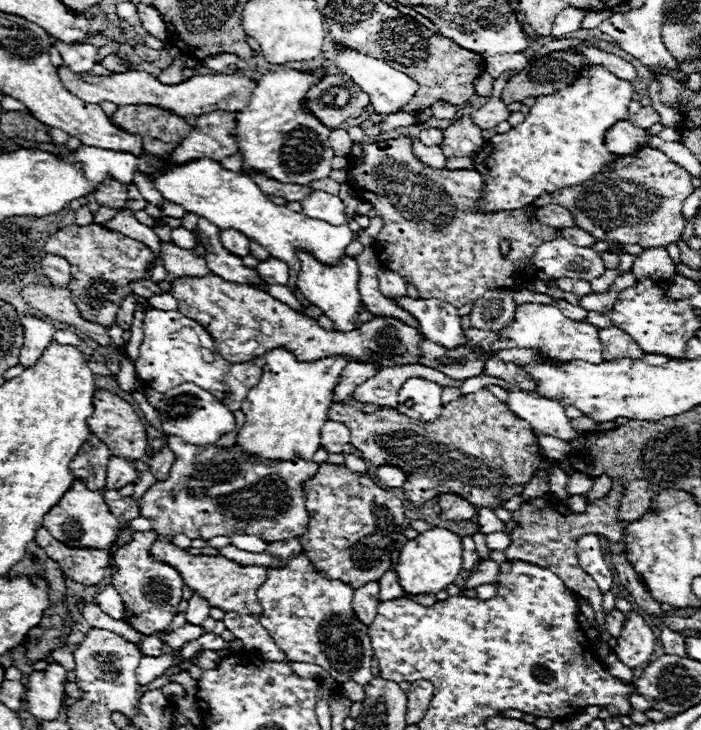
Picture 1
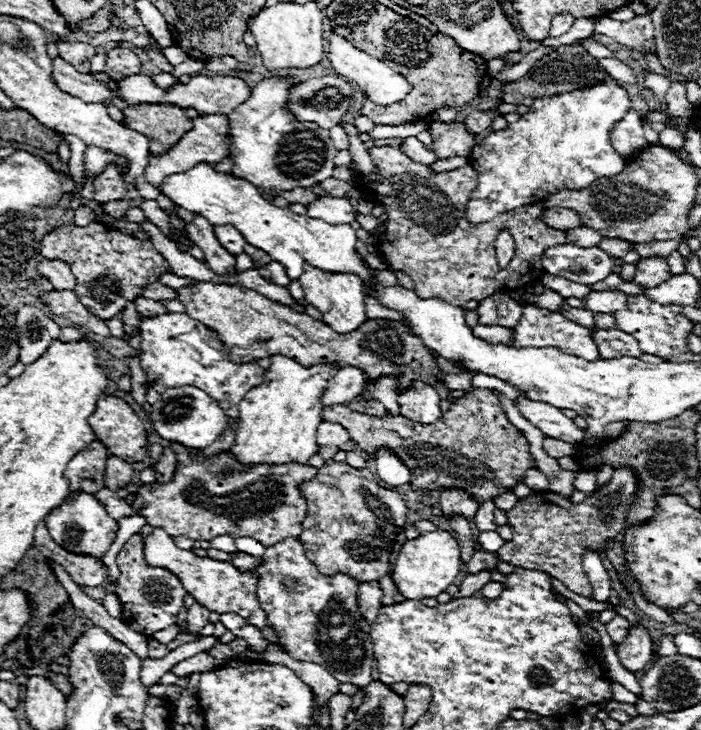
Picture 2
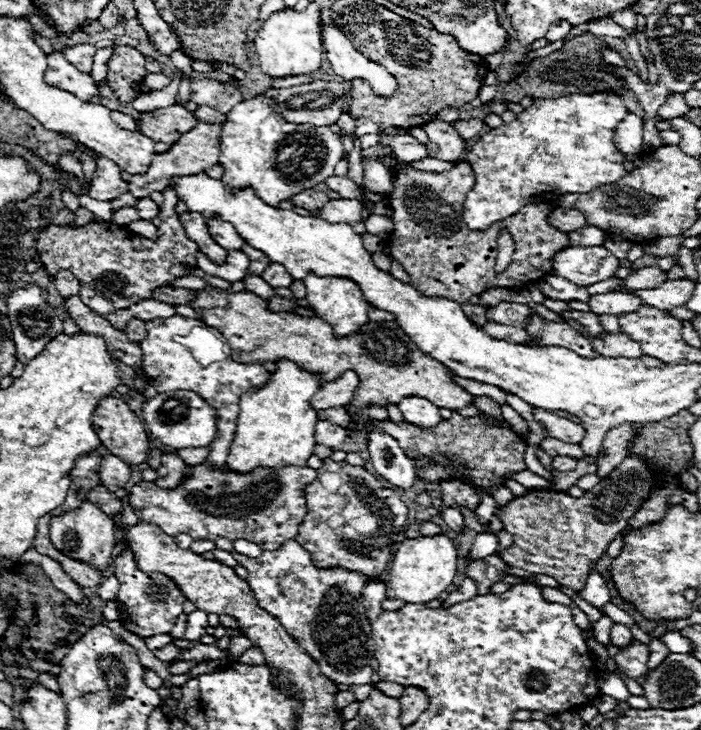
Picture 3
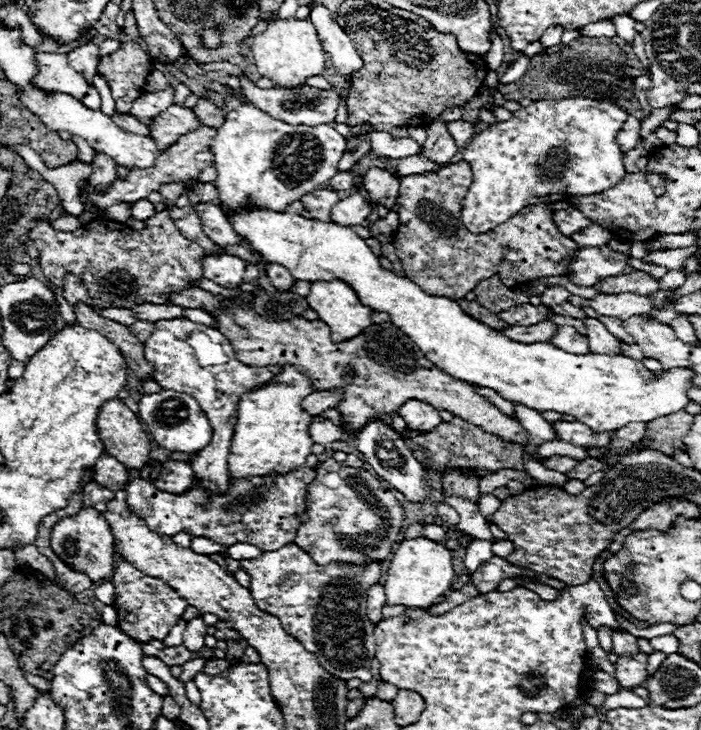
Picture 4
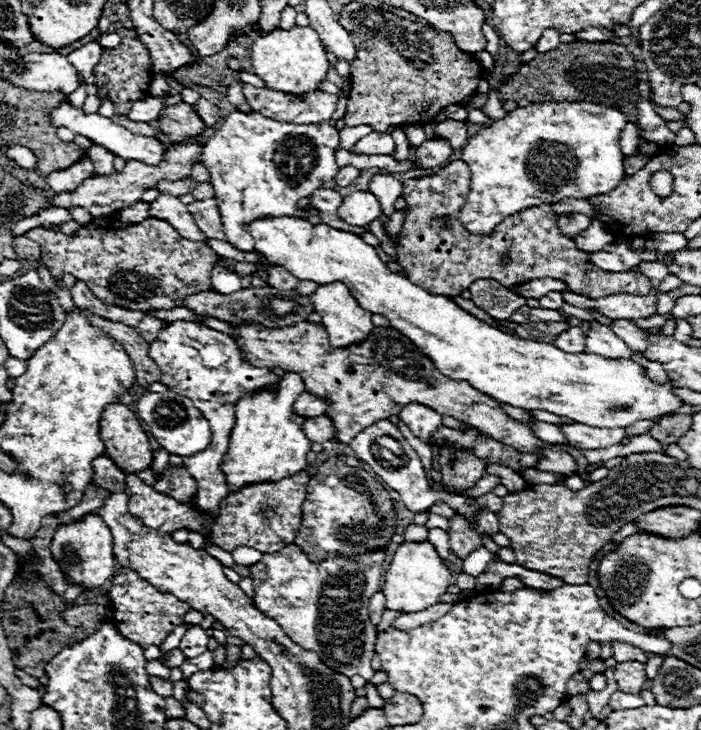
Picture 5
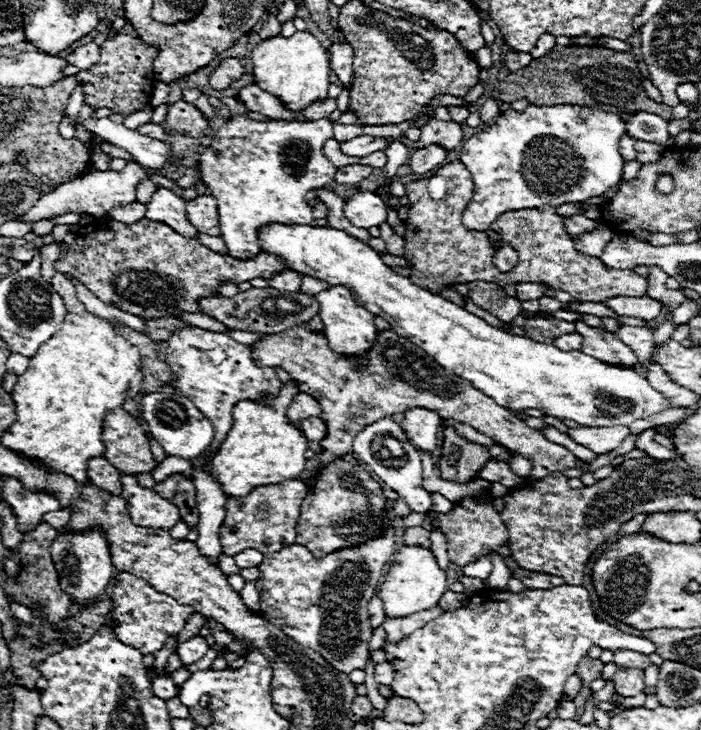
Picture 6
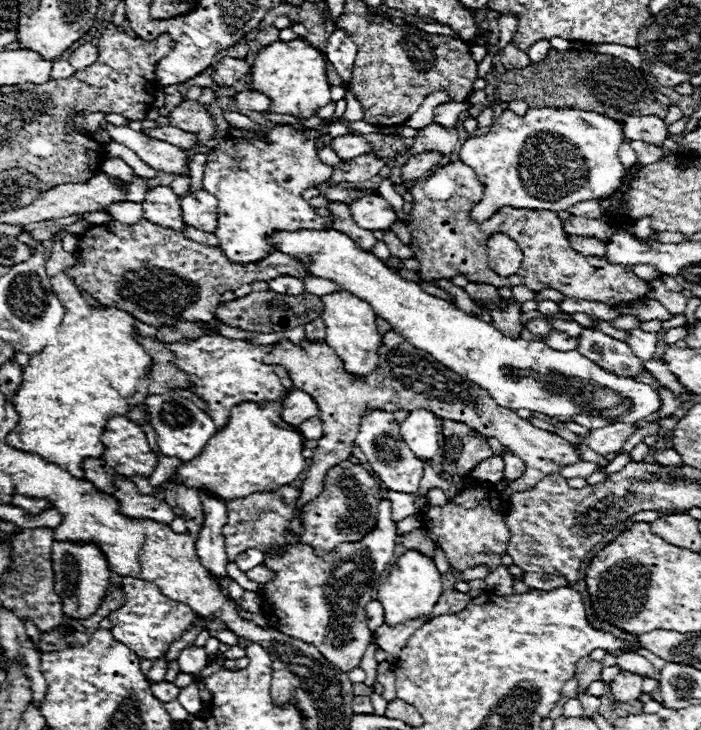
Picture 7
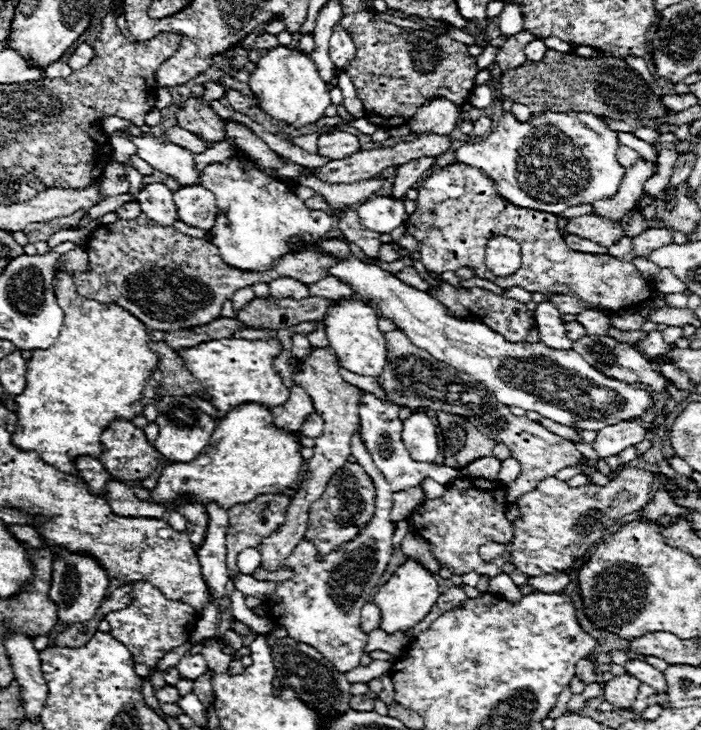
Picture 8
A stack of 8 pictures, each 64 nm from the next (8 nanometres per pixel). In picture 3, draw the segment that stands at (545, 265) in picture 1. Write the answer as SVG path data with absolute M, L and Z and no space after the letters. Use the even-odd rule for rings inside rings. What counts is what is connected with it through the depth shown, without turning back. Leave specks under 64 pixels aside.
M570 246L554 256L554 274L576 286L590 286L608 280L620 268L620 260L604 246Z

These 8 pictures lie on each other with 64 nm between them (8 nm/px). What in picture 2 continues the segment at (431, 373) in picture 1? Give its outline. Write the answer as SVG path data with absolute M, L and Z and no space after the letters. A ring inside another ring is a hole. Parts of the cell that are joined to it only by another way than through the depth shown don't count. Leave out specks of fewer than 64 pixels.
M442 372L442 380L444 380L452 390L470 392L470 388L472 388L472 376L470 376L470 374L444 374L444 372ZM386 376L380 378L376 382L368 382L360 394L360 398L364 400L378 400L386 406L388 412L392 412L392 416L400 414L400 408L394 406L394 396L396 396L396 388L394 388L394 378Z

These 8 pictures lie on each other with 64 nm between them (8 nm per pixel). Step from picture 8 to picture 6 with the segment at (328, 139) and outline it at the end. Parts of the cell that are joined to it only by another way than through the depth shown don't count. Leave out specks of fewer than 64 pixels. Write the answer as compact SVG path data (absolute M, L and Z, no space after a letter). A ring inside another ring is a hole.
M358 136L358 138L352 138L352 140L340 142L340 150L346 156L362 158L362 156L368 156L372 152L384 150L384 140L382 138L374 138L374 136Z

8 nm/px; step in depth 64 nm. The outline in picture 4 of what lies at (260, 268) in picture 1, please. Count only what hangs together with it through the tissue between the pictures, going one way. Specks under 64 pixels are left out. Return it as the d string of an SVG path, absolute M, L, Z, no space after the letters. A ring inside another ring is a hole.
M268 264L266 274L268 274L272 286L278 288L278 290L290 290L296 282L296 278L286 268L282 268L280 264Z

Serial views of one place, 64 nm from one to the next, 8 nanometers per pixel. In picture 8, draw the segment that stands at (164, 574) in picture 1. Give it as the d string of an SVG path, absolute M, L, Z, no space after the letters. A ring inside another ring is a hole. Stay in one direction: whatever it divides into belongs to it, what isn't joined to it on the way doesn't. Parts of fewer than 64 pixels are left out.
M132 582L132 586L134 586L134 590L132 590L134 602L130 606L126 606L124 610L108 612L104 616L104 620L108 620L108 624L112 628L110 634L130 650L132 660L136 664L146 664L152 668L172 648L188 642L192 628L196 626L196 620L200 618L200 614L194 608L190 608L188 604L166 600L164 594L148 582Z

